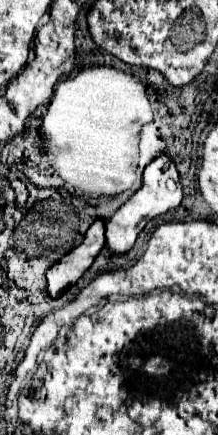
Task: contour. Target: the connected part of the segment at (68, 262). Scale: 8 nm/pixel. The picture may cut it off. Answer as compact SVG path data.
M98 217L88 229L82 245L72 249L62 261L50 267L50 271L46 273L50 297L60 297L70 285L74 285L90 269L90 265L106 245L104 229L106 229L106 219Z

